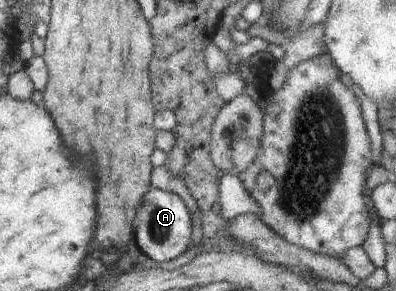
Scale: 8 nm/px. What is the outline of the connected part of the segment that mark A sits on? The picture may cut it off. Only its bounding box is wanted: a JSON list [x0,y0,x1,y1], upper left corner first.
[134,188,192,262]

